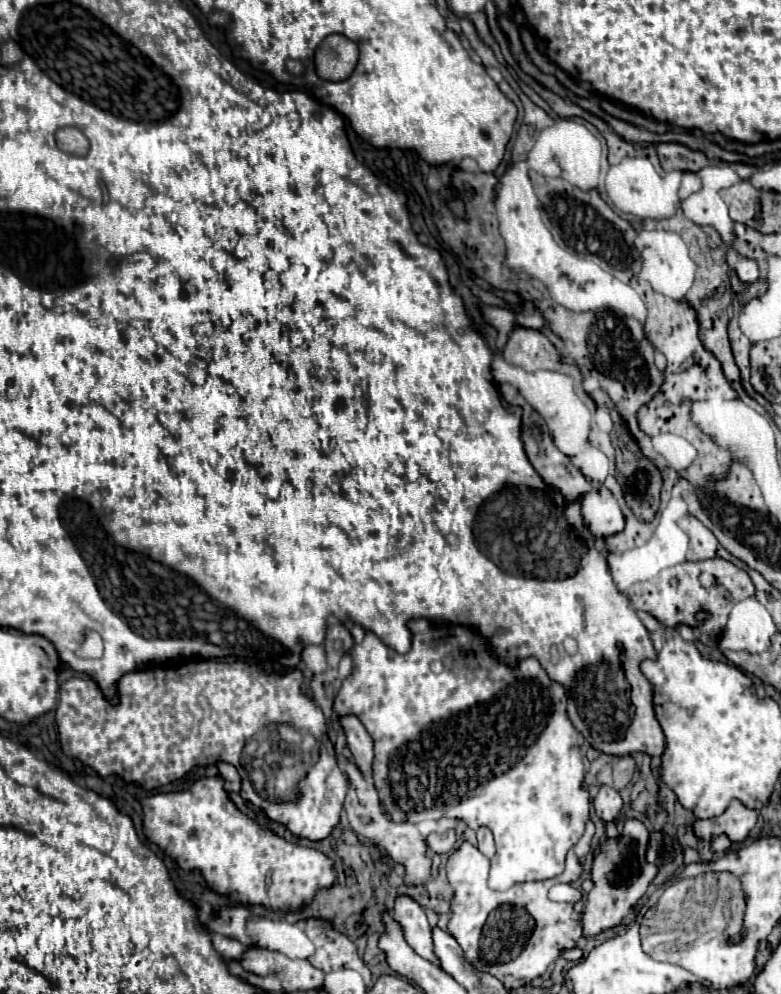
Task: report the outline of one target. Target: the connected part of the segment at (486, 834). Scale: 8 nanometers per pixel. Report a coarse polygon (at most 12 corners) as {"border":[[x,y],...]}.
{"border":[[486,826],[476,830],[478,850],[494,856],[494,836]]}

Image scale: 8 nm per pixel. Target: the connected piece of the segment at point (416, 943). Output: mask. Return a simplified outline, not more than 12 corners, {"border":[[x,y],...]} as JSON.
{"border":[[412,896],[394,900],[392,916],[412,950],[430,962],[432,928]]}

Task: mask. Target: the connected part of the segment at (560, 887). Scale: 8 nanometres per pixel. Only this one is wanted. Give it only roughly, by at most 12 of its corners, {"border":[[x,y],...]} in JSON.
{"border":[[554,884],[548,898],[574,904],[582,898],[570,884]]}

